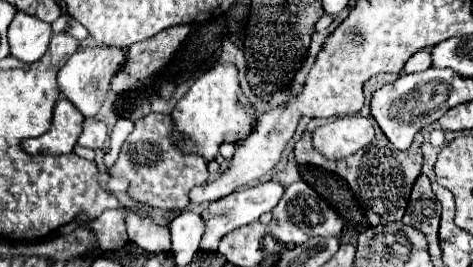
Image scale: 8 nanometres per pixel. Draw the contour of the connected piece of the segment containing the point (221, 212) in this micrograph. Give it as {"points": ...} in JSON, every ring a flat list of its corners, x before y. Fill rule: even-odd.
{"points":[[270,179,270,181,262,181,250,189,244,189,244,191,238,191,238,193,230,193,214,203,210,203,204,211,202,211,202,217,204,217,204,223,206,223,206,233,202,235,202,243,200,243,200,249,202,251,216,251,218,249,218,241,230,233,232,229,238,229,242,225,248,225,248,223,254,223,258,221,258,217,266,211,272,211,274,205,280,201,280,197,284,195,284,185,276,179]]}

